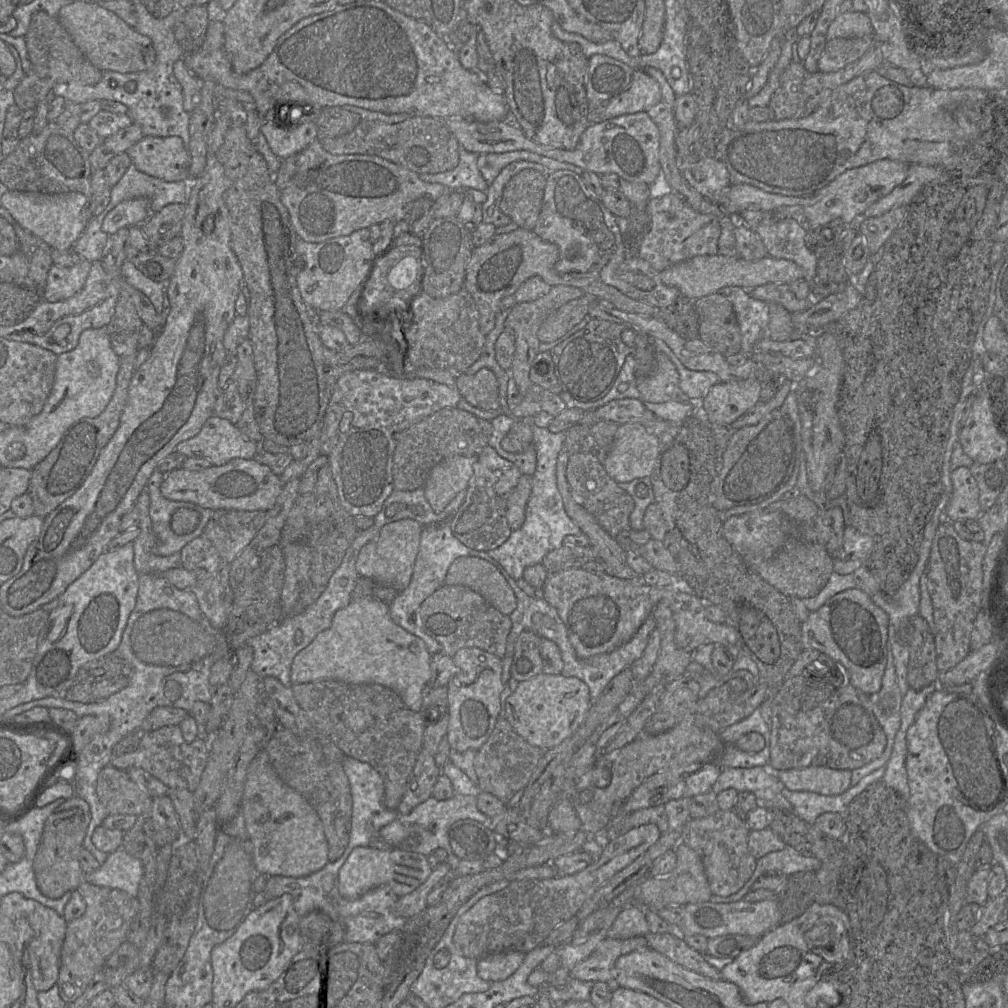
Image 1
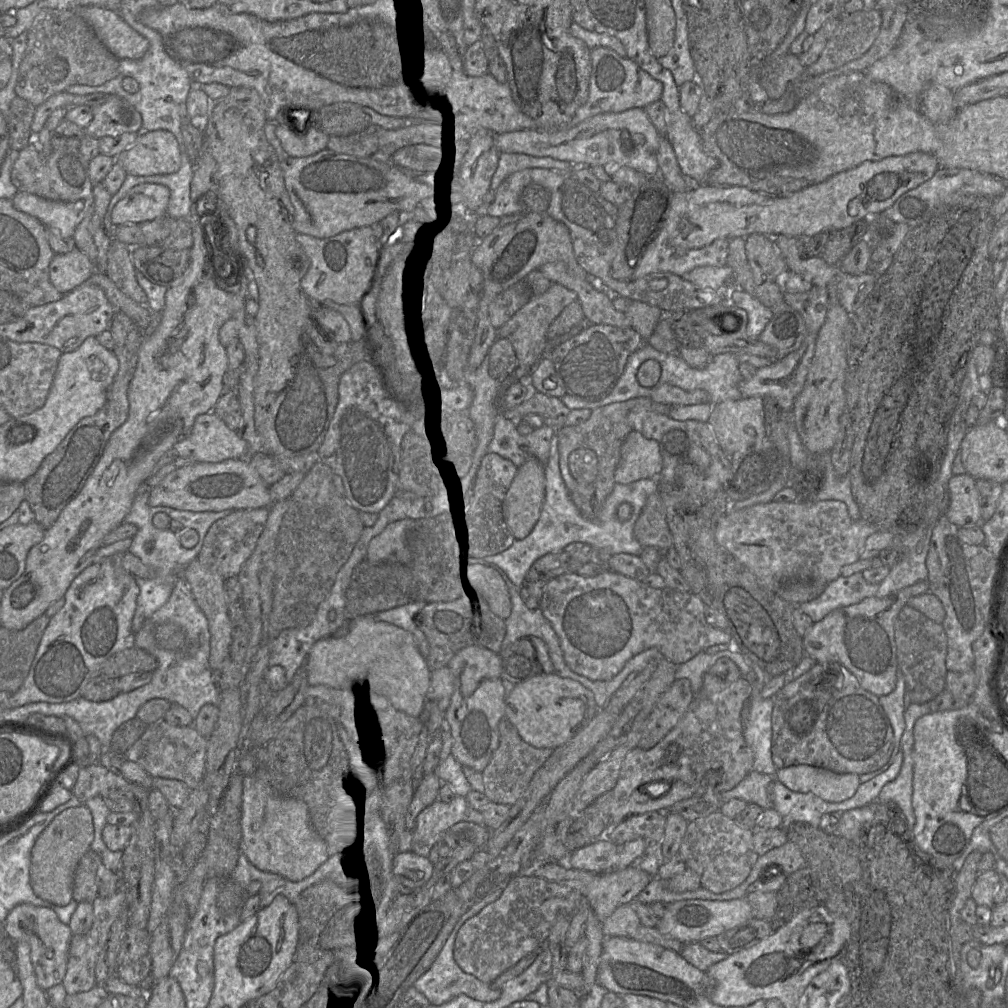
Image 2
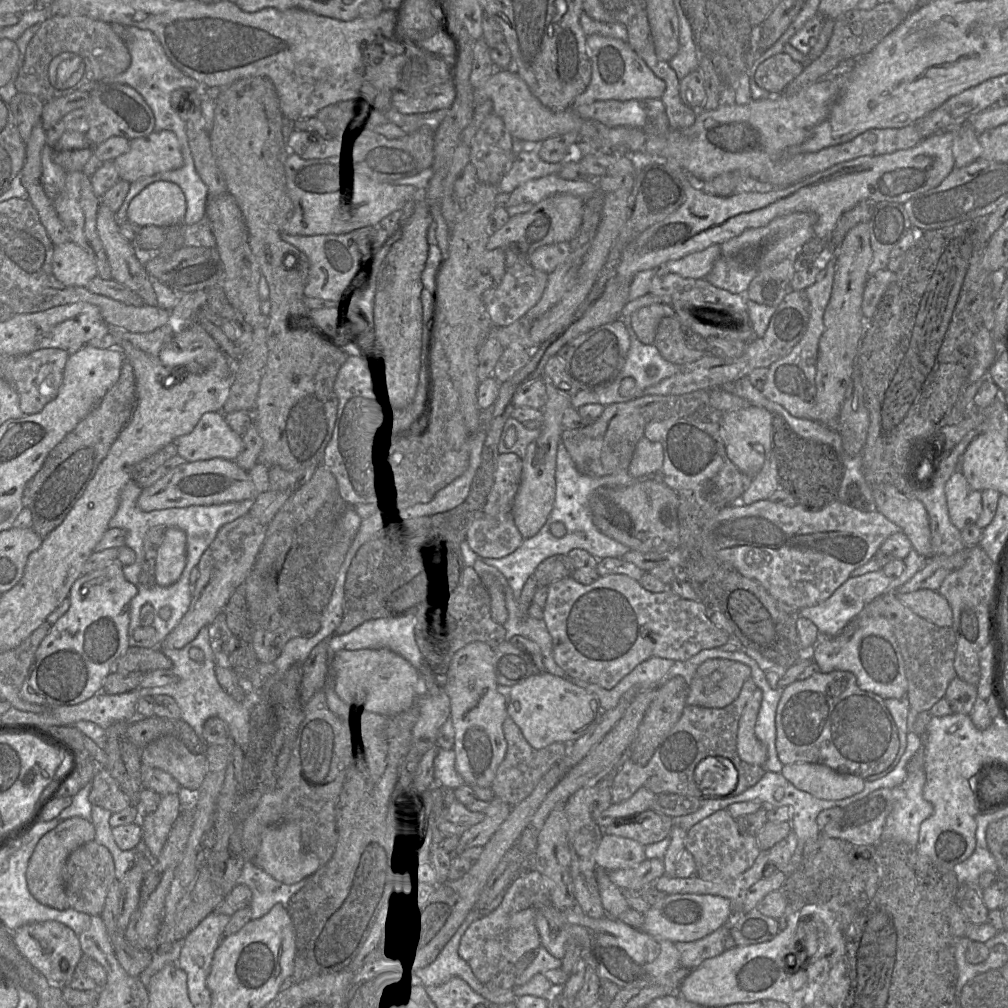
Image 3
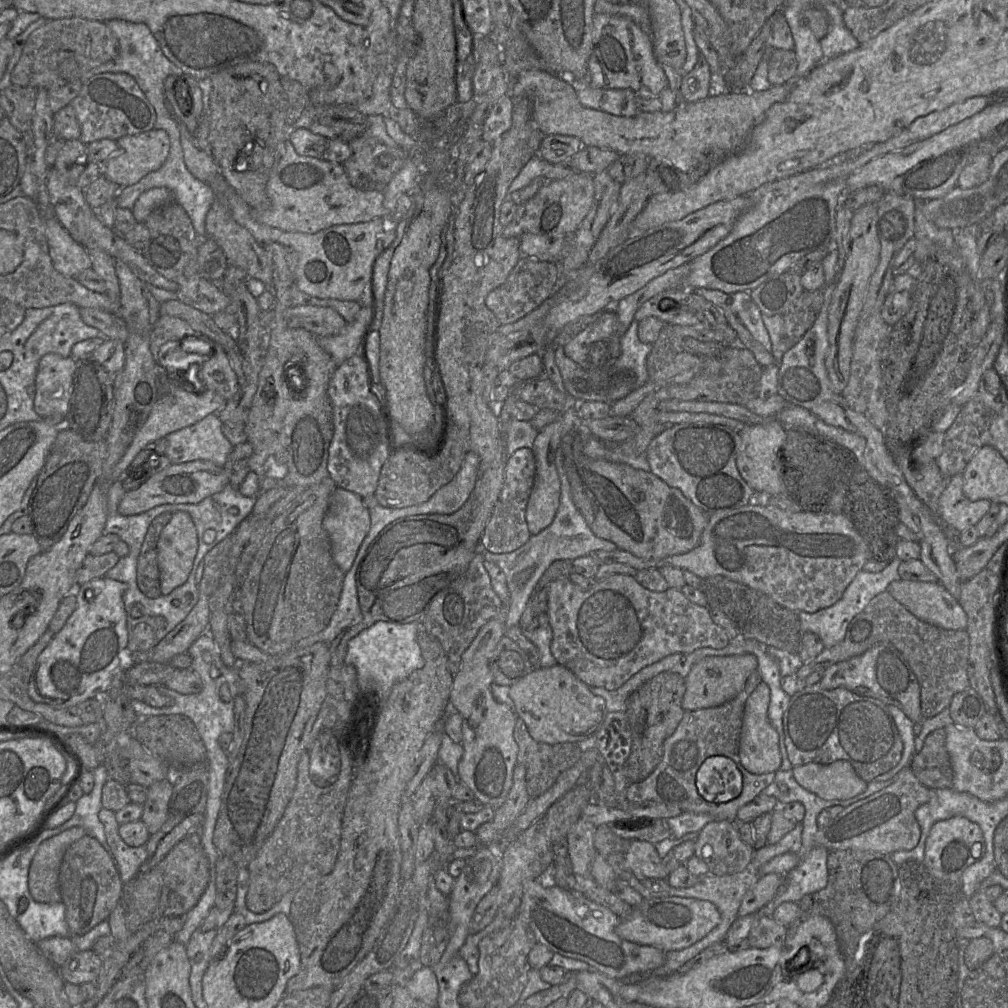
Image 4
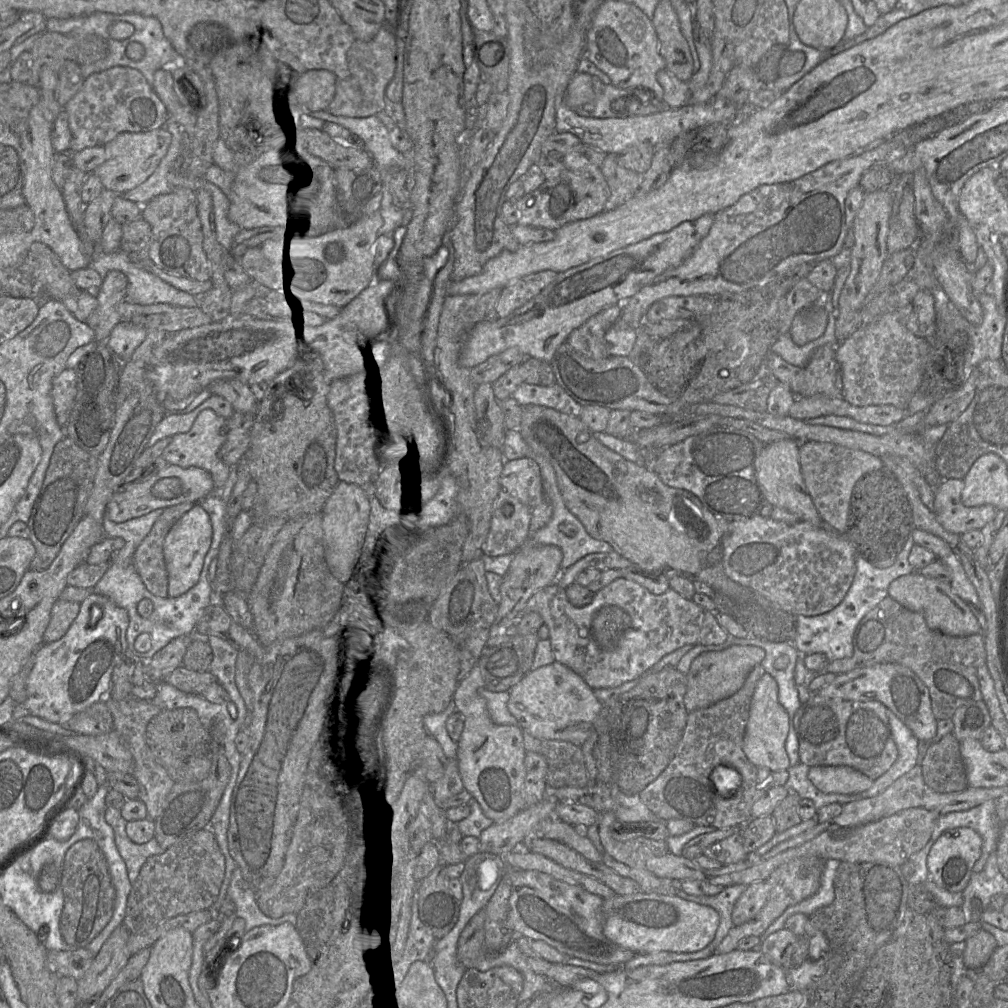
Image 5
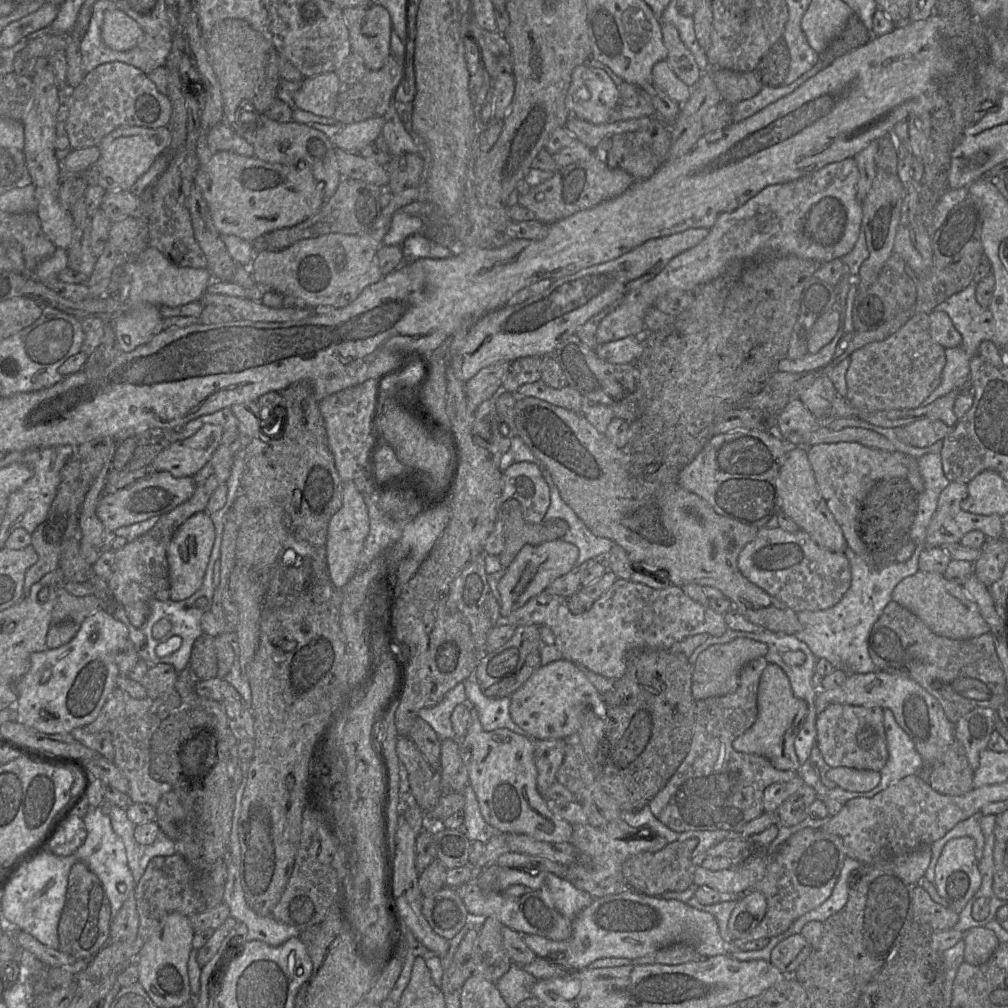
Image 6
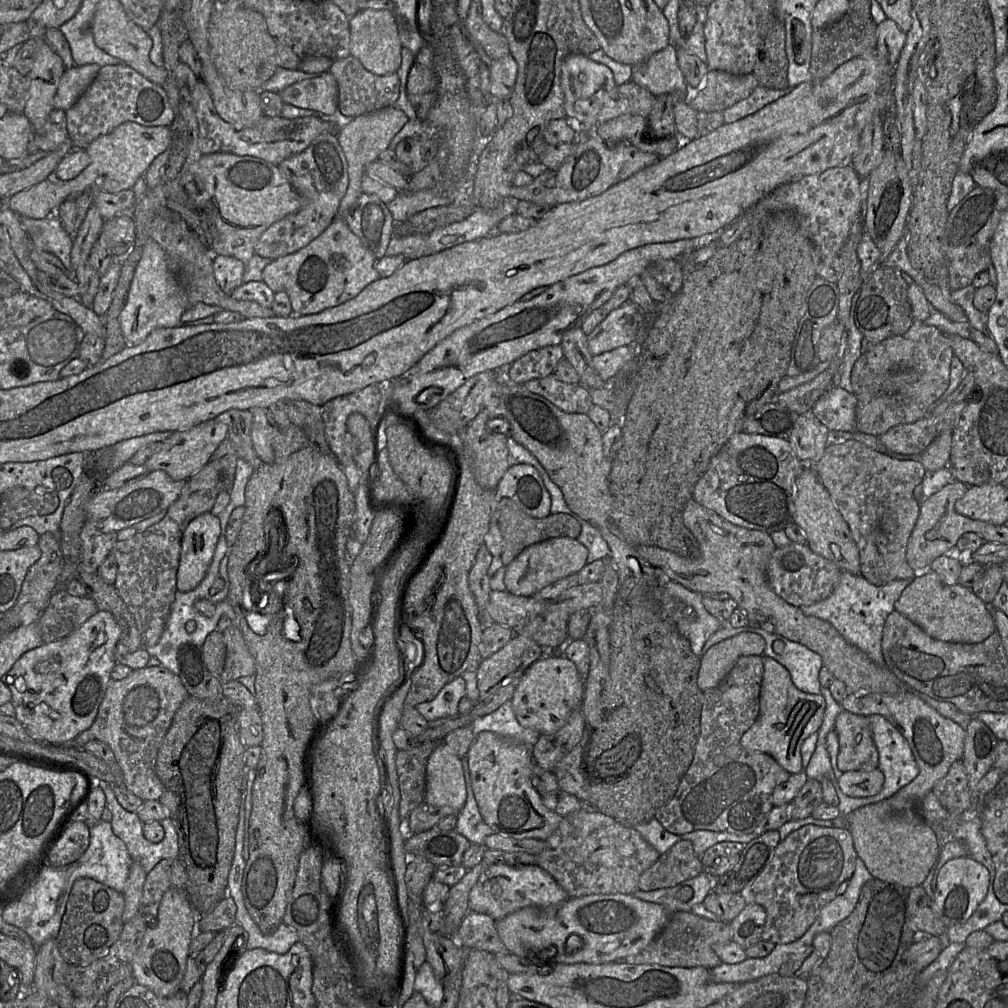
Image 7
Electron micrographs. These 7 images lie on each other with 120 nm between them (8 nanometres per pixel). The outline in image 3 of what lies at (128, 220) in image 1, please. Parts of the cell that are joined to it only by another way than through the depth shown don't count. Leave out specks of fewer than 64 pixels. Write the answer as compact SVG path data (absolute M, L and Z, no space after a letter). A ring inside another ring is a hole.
M169 181L149 184L130 202L126 220L140 227L183 224L186 200L180 187Z

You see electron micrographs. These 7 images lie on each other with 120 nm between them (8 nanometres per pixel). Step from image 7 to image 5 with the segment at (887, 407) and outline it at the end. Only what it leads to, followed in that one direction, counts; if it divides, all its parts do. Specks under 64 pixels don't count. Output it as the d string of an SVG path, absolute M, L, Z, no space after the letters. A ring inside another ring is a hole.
M909 304L878 315L836 345L844 400L855 406L893 405L908 411L908 404L922 381L930 352L929 342L915 336L906 327L911 312L912 305Z

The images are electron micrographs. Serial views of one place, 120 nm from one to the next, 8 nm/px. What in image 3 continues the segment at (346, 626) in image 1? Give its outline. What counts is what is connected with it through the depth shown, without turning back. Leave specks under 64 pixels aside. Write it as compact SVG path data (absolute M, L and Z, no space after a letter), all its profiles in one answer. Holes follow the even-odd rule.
M386 648L340 650L331 655L330 670L333 689L348 708L395 716L427 694L420 671L404 657Z

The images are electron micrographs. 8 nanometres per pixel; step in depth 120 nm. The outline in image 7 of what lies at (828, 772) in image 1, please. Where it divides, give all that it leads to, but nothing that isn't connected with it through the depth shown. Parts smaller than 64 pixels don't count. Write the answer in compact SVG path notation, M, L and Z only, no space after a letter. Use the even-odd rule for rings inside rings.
M876 768L871 771L846 771L837 782L841 791L850 797L869 797L878 794L884 784L884 774Z

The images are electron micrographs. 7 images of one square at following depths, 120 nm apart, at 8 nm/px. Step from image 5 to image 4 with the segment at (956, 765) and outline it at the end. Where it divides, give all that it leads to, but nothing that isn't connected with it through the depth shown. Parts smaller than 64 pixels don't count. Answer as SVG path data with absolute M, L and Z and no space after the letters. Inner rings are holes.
M943 728L926 737L923 748L913 755L909 766L920 783L929 789L952 788L953 769Z

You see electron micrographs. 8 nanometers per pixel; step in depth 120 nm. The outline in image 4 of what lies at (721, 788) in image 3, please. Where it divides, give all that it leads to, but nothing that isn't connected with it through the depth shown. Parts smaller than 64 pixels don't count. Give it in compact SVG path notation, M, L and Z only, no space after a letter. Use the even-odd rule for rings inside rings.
M721 755L707 758L696 774L699 794L712 803L726 803L737 798L742 790L743 776L735 762Z

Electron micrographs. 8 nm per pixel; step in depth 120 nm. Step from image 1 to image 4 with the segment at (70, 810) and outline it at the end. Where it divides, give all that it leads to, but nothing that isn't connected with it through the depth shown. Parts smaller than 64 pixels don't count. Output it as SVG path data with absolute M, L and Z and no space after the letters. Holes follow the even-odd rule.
M79 826L44 840L38 847L28 872L28 886L36 902L53 904L62 901L59 871L67 848L86 835Z

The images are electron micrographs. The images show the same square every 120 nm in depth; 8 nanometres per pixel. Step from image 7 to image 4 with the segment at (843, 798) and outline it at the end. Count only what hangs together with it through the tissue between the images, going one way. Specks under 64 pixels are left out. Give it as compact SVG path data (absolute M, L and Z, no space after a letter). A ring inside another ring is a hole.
M887 705L888 711L894 719L900 738L903 742L902 756L898 764L888 772L877 776L873 781L885 781L896 776L905 766L909 765L914 755L915 738L921 731L920 724L915 724L898 707Z

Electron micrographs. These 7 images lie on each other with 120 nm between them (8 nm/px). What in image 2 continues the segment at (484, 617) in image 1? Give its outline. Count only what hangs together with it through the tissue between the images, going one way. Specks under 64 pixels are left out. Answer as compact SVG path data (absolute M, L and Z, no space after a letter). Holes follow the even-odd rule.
M463 577L458 582L460 593L457 598L448 602L429 602L418 614L418 627L429 643L426 661L430 670L448 666L454 655L467 646L483 646L498 654L502 650L505 620L497 615L489 599L474 583Z

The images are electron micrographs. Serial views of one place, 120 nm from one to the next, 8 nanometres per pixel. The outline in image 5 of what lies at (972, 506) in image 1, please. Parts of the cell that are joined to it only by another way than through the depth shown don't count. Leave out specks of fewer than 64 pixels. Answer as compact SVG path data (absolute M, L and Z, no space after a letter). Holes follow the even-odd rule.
M963 479L943 480L934 495L937 521L947 531L962 535L970 530L981 530L993 521L997 509L991 504L966 507L961 502Z

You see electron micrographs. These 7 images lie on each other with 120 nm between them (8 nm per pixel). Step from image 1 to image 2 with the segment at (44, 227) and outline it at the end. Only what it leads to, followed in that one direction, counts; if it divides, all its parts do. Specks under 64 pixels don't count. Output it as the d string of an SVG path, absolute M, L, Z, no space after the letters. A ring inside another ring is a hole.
M19 191L12 199L14 207L34 218L46 227L55 229L63 238L72 238L76 226L84 215L84 201L53 201Z

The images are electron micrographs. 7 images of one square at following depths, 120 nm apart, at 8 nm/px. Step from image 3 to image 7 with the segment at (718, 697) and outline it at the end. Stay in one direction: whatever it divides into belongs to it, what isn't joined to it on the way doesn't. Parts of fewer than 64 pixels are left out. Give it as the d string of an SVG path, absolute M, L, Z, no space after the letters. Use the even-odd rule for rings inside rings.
M742 632L713 645L700 657L699 688L705 692L717 687L741 656L762 656L765 647L764 638L752 632Z

